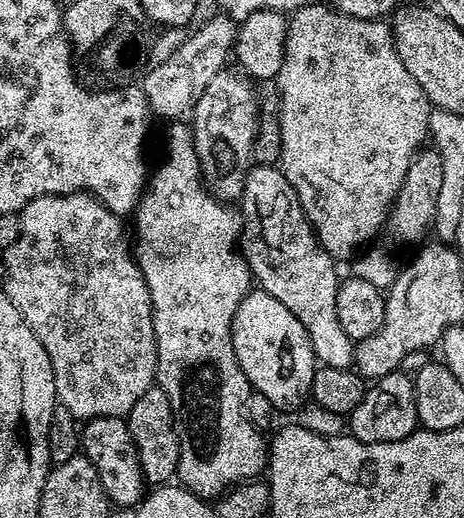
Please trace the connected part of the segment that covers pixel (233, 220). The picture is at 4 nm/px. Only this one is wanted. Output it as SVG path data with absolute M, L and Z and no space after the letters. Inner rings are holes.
M173 120L168 123L169 131L165 134L165 154L166 158L162 160L161 163L158 164L157 167L152 167L151 173L147 178L147 185L141 195L141 201L137 203L137 209L135 211L135 219L137 218L137 246L135 242L135 261L137 263L137 268L140 273L141 278L147 284L147 292L151 298L151 308L153 309L153 328L155 334L155 344L157 345L157 377L155 379L156 385L159 385L163 388L163 392L167 392L167 400L171 400L171 412L173 413L173 423L175 424L175 432L177 433L177 439L179 440L179 464L177 465L177 473L176 477L179 479L180 485L184 486L186 490L190 490L192 494L196 498L202 500L216 500L221 497L222 494L225 493L226 490L229 490L233 486L239 486L243 482L248 482L250 480L256 479L258 477L257 474L266 469L267 466L267 442L264 438L262 431L256 430L249 423L249 417L245 414L245 405L247 404L247 396L249 395L249 391L251 389L249 381L247 380L247 376L243 376L243 368L239 368L239 360L235 356L235 348L233 347L233 317L235 316L235 312L239 308L239 304L245 299L245 295L249 293L251 289L251 275L249 272L249 266L246 264L245 259L239 249L239 239L243 234L243 223L241 220L240 213L232 205L226 204L224 201L221 201L218 198L215 198L210 194L208 188L205 186L205 182L201 177L200 170L200 162L199 156L196 155L195 144L193 143L193 131L190 129L188 125L185 126L183 124L184 121L181 120Z

